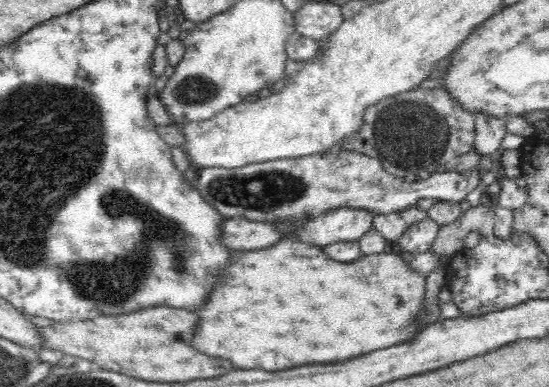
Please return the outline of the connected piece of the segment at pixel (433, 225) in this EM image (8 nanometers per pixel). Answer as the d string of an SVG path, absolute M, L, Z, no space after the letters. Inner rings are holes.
M430 217L415 222L406 232L397 240L400 248L410 254L422 254L430 251L432 244L438 236L440 225Z

